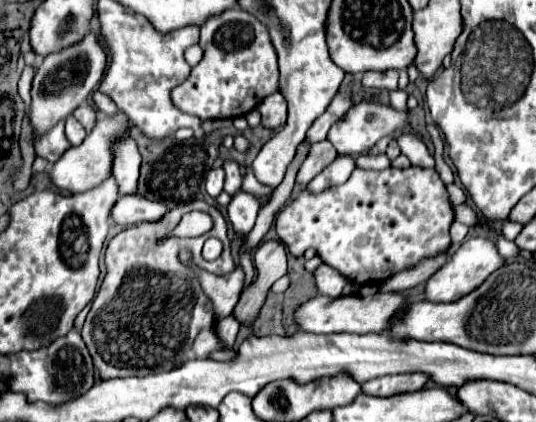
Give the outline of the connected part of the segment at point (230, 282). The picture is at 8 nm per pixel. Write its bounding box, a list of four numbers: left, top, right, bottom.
[199,265,245,321]

